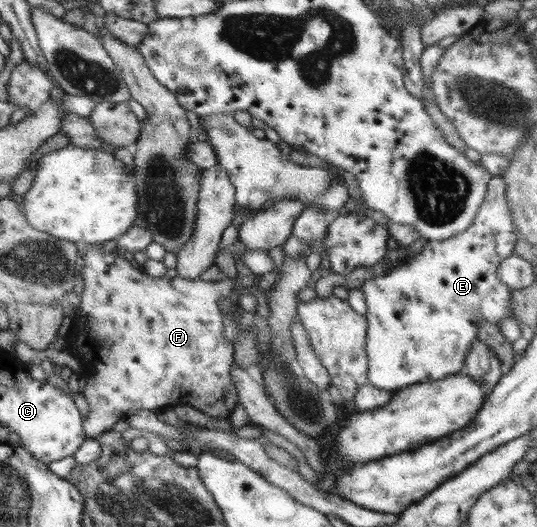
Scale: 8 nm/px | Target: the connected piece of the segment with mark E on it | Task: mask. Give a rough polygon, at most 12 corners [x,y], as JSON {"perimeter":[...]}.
{"perimeter":[[492,176],[463,233],[360,287],[368,382],[455,375],[514,317],[521,237]]}

